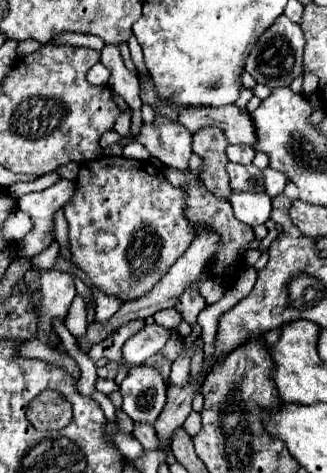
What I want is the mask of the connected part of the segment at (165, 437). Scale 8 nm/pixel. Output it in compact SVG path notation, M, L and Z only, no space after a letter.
M192 378L188 382L188 386L178 388L178 386L170 386L168 388L168 400L166 406L160 414L160 418L156 420L154 428L160 440L160 450L164 450L166 446L170 446L172 442L172 434L184 424L186 416L192 412L192 398L196 394L196 388L192 384Z

